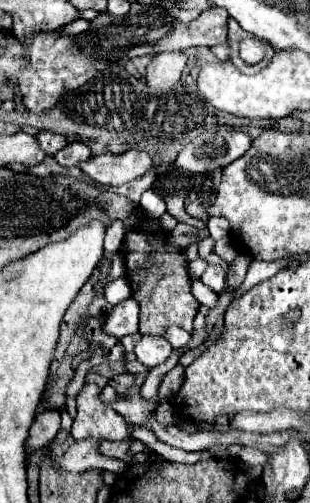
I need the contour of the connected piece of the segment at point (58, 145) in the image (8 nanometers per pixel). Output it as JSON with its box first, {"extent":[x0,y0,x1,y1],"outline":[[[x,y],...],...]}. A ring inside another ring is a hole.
{"extent":[37,131,67,155],"outline":[[[41,131],[37,135],[37,141],[41,145],[41,149],[47,153],[47,155],[55,155],[57,151],[61,151],[63,147],[67,147],[67,139],[59,133],[51,133],[51,131]]]}

